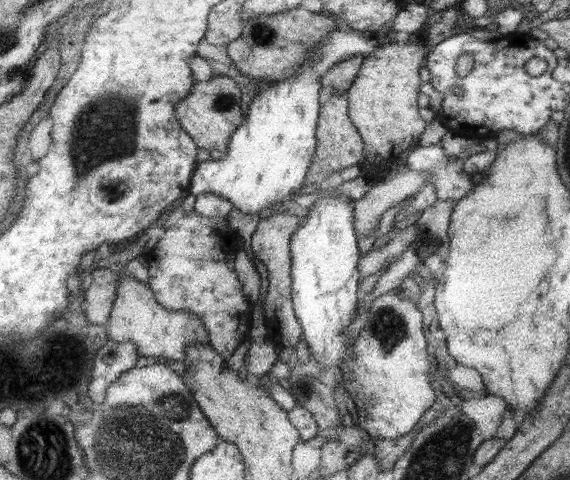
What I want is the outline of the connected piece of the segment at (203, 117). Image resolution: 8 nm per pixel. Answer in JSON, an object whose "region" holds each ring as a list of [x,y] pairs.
{"region":[[[213,76],[208,82],[195,82],[187,97],[175,105],[175,114],[183,130],[193,139],[197,150],[213,149],[226,153],[231,135],[246,118],[241,113],[241,90],[237,82],[224,76]]]}

